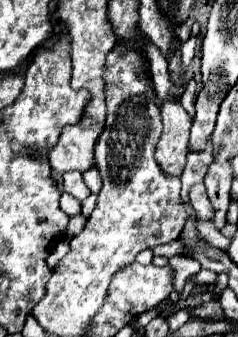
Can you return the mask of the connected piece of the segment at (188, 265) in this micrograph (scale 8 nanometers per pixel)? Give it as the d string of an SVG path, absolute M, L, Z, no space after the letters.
M180 255L172 257L172 259L170 259L170 265L174 267L174 287L176 287L178 291L182 291L186 279L188 279L190 275L194 275L194 273L200 271L200 263L196 263L194 259L188 259L188 257L180 257Z

